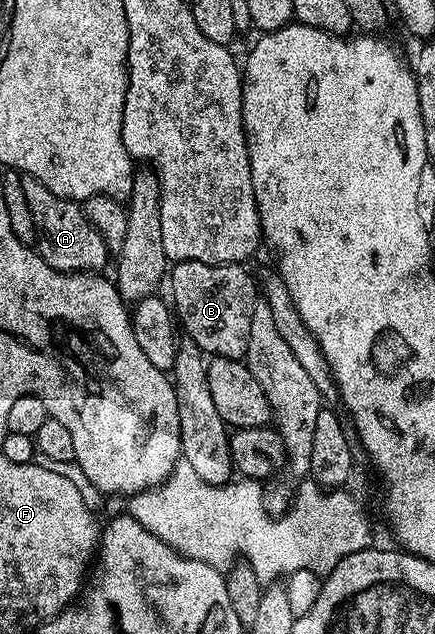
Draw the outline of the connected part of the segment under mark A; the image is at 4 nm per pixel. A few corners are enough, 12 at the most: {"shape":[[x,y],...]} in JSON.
{"shape":[[21,176],[35,250],[56,271],[97,273],[109,246],[74,200]]}

